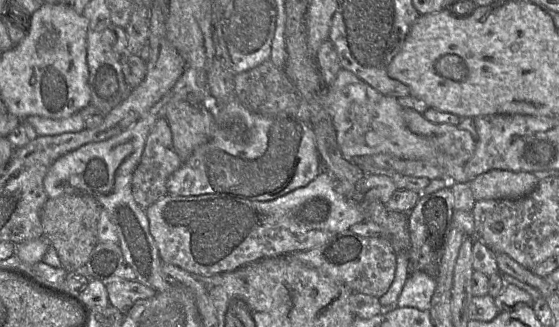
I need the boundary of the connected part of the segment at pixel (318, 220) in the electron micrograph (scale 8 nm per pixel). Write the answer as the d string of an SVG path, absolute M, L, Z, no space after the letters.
M326 170L320 171L305 187L297 188L270 201L250 201L238 196L204 194L198 196L162 197L145 209L149 231L154 238L162 262L175 265L191 275L214 276L232 272L261 259L309 250L356 223L366 220L366 214L356 199L343 196L336 189Z

